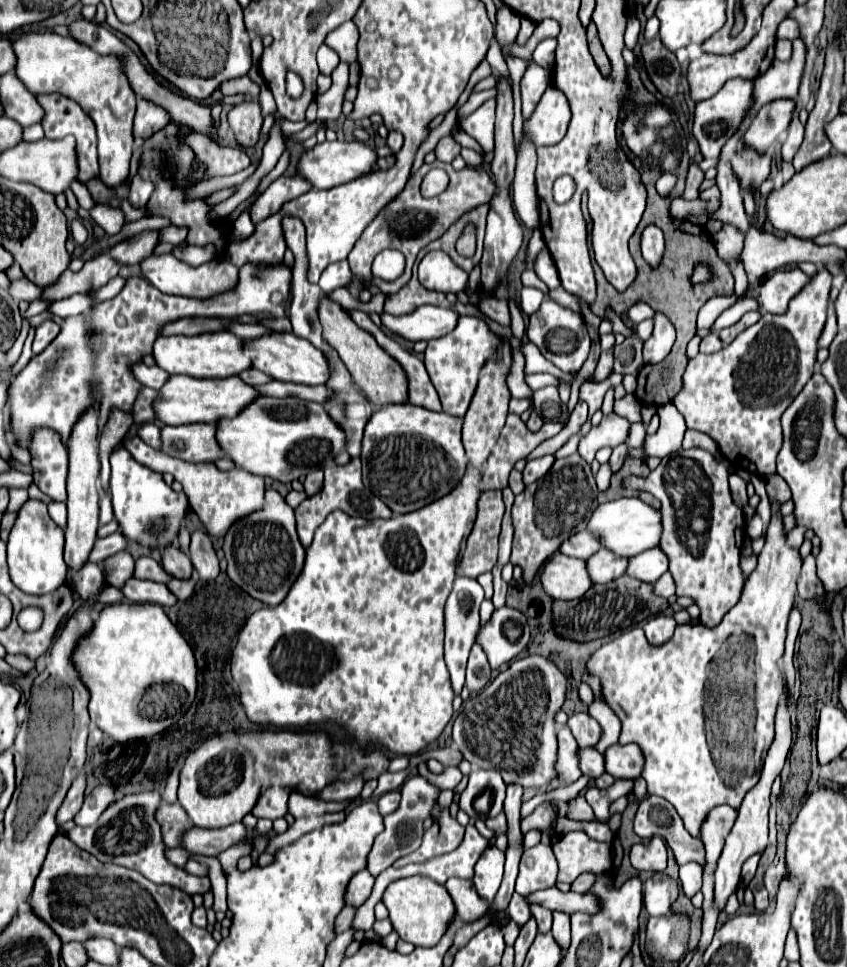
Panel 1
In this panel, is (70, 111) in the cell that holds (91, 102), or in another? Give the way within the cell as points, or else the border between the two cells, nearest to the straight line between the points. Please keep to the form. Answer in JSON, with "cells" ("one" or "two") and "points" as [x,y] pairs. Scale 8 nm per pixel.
{"cells":"two","points":[[36,96],[59,94],[60,96],[68,97],[70,100],[76,101],[93,120],[97,138],[98,176]]}

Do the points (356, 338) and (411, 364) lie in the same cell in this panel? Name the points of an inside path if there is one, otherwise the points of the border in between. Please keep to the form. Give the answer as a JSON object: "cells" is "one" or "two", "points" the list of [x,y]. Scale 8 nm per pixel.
{"cells":"two","points":[[350,312],[353,321],[361,329],[369,332],[377,340],[377,343],[403,368],[406,382],[408,383],[407,401]]}

